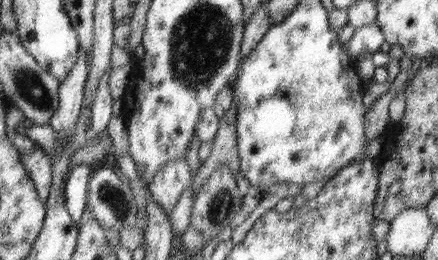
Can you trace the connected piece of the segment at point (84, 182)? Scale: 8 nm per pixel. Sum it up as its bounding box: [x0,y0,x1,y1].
[65,164,92,226]

